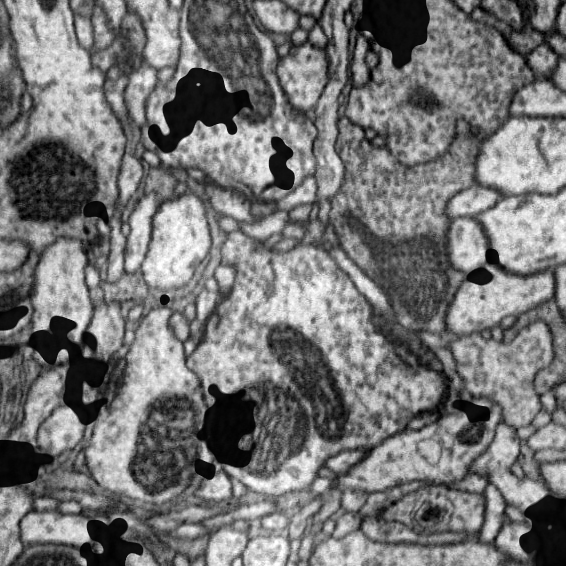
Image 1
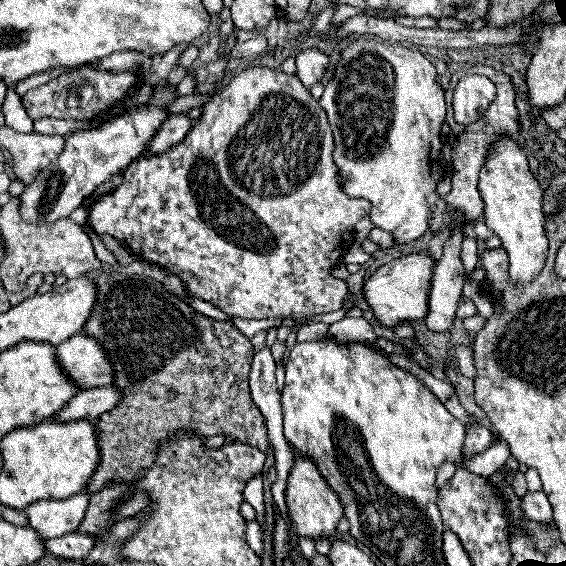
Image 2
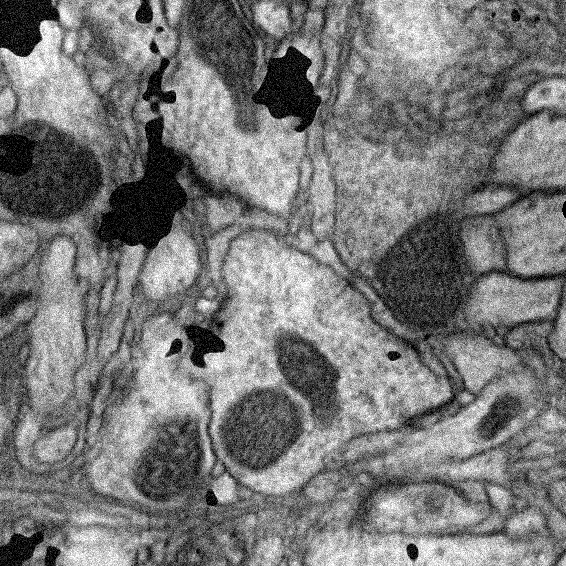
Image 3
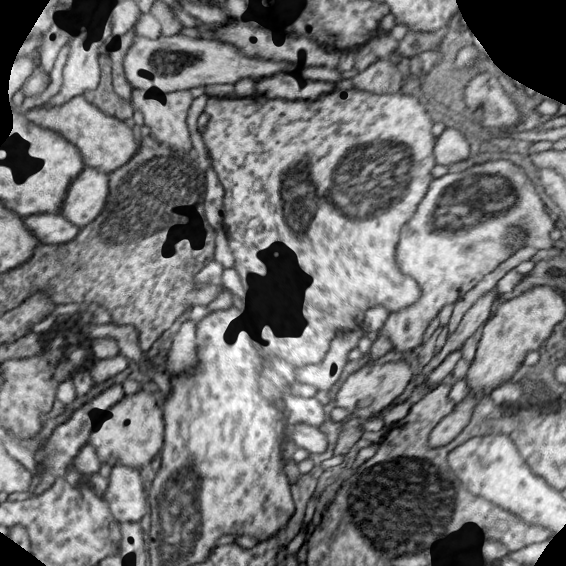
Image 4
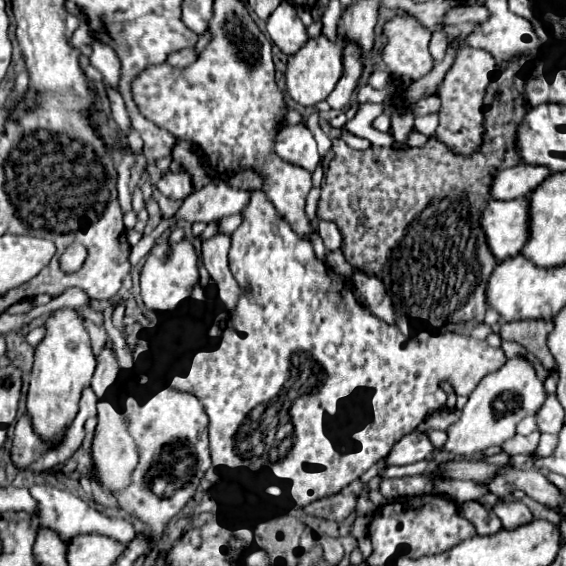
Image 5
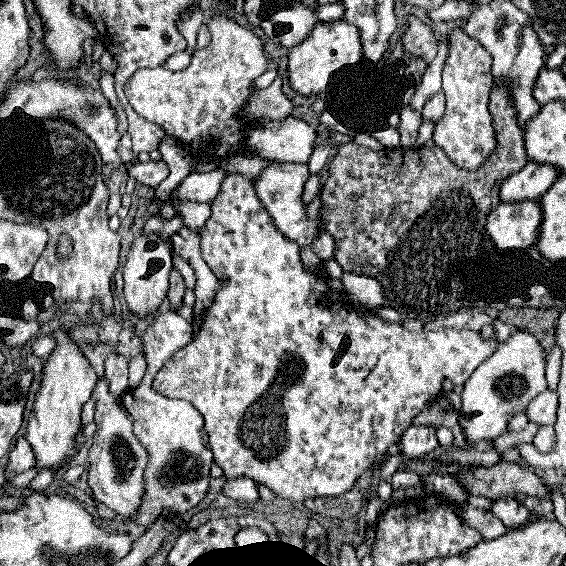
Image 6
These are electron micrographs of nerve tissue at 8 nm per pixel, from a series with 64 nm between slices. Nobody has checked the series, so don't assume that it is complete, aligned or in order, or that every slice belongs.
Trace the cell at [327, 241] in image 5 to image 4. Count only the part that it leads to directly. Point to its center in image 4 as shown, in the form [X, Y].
[211, 273]

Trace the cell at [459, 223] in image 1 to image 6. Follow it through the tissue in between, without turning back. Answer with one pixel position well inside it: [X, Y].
[514, 227]

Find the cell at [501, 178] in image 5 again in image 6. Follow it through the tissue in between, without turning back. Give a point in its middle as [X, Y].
[530, 183]

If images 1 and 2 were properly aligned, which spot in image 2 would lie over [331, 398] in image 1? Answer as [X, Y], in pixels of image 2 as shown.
[203, 196]

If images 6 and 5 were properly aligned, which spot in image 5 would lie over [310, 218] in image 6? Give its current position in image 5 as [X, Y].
[319, 220]

